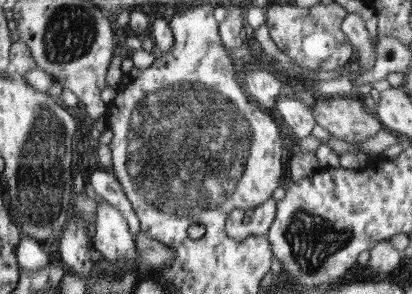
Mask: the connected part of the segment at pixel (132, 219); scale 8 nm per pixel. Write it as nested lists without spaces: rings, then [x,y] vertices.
[[[98,169],[91,174],[88,183],[93,187],[96,195],[101,195],[105,201],[109,201],[128,220],[134,239],[137,239],[140,221],[117,176],[107,169]]]

